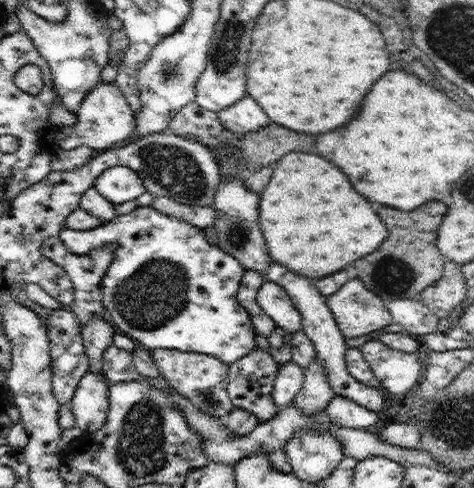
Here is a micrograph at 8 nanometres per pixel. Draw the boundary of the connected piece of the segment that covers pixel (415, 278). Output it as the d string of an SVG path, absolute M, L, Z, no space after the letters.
M426 202L412 212L382 208L378 214L388 228L388 238L376 252L364 256L360 266L354 262L358 278L362 276L362 282L380 298L390 298L392 301L420 299L420 293L427 286L442 278L444 257L436 248L436 234L446 216L446 206L442 202Z

